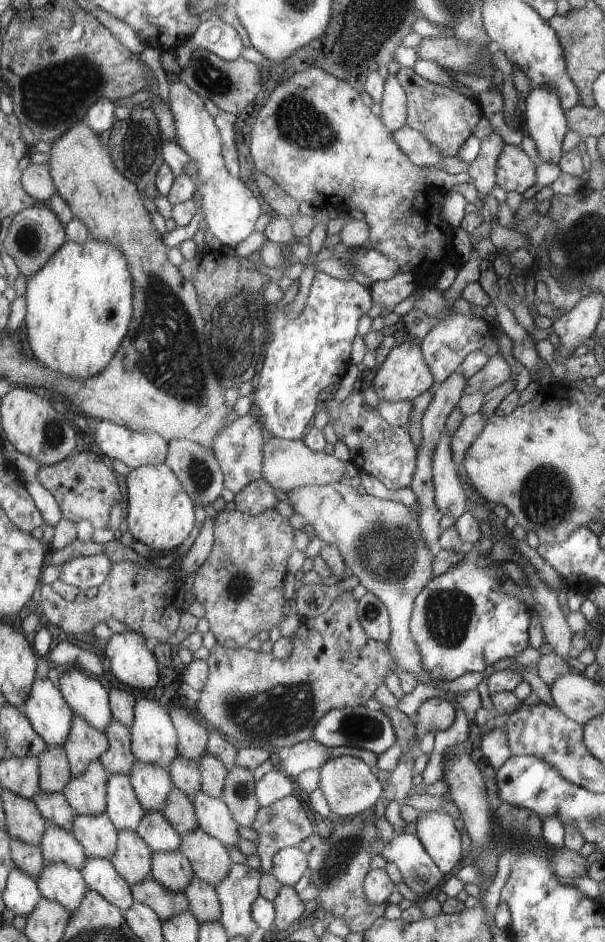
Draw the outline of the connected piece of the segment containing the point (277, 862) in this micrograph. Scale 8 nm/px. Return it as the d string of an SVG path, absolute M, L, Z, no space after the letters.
M298 846L284 847L272 858L270 873L281 885L293 887L302 876L307 874L308 853Z

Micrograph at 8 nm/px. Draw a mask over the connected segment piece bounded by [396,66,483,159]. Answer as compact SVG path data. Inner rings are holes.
M401 67L396 74L407 96L406 125L421 132L430 144L436 148L441 158L452 158L458 154L458 150L467 138L472 135L472 130L483 114L480 103L476 99L454 92L450 88L436 86L425 78L422 78L412 67Z

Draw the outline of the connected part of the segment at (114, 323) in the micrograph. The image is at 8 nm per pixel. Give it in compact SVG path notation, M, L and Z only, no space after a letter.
M88 237L86 242L65 242L56 254L27 280L26 339L32 356L46 368L72 378L92 378L111 363L131 328L135 288L128 261L114 242Z

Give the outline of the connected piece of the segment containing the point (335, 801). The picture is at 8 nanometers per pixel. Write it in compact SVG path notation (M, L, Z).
M342 755L328 759L320 769L319 788L321 789L328 806L335 818L348 816L354 817L374 807L376 800L382 796L382 784L372 774L370 766L364 764L362 759L350 758L350 755Z

